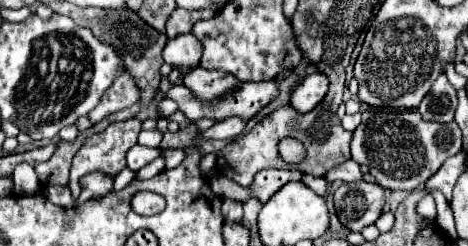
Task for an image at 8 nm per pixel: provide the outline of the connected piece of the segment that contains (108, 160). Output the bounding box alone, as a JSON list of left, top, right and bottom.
[69,118,141,200]

